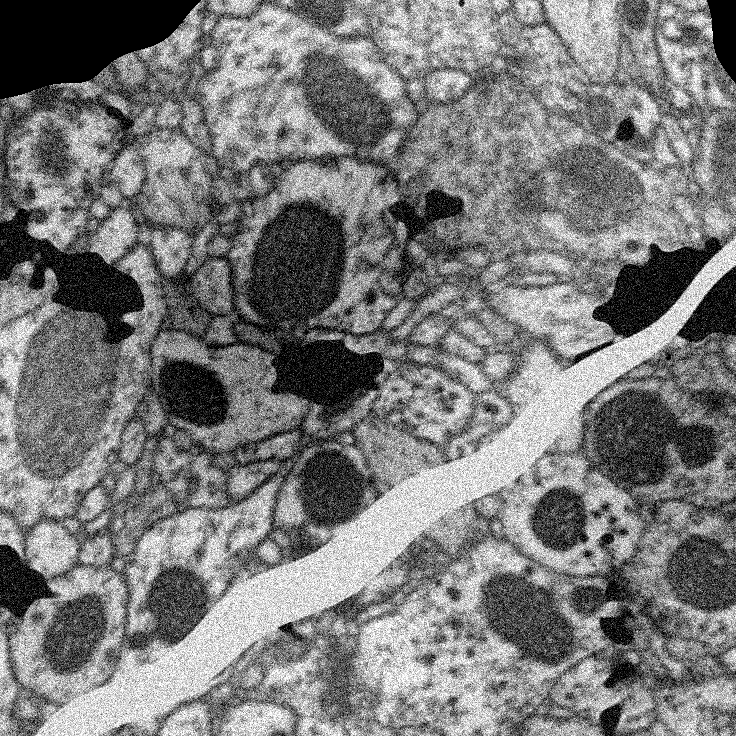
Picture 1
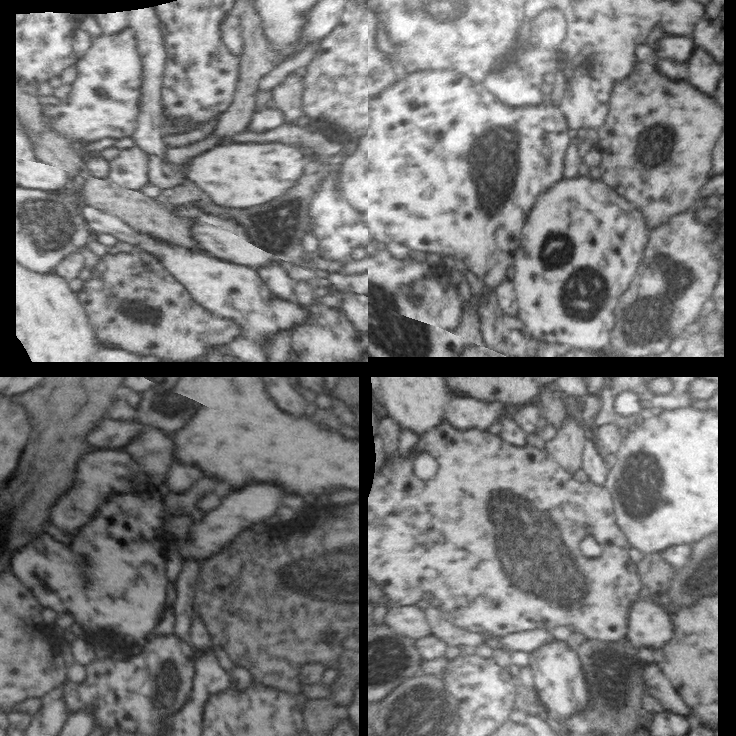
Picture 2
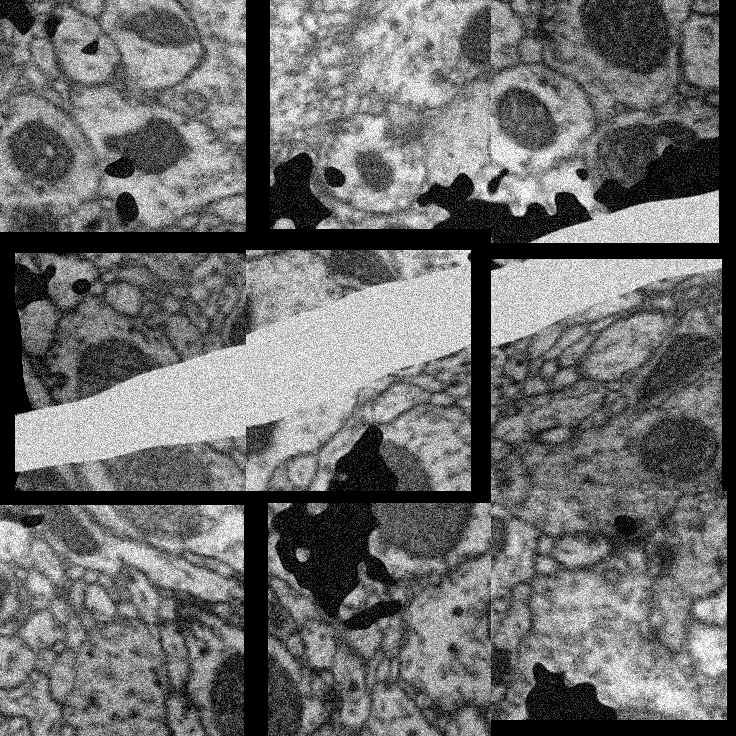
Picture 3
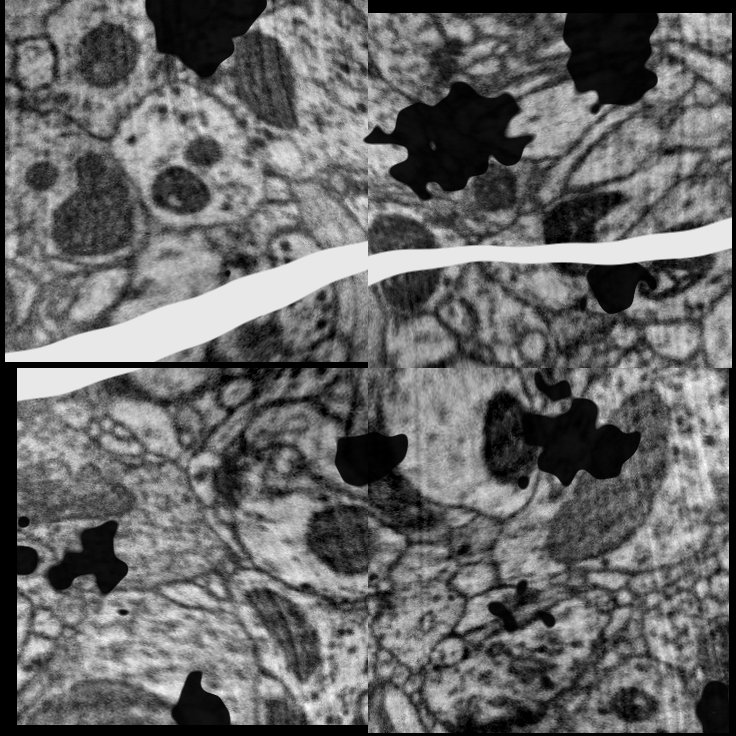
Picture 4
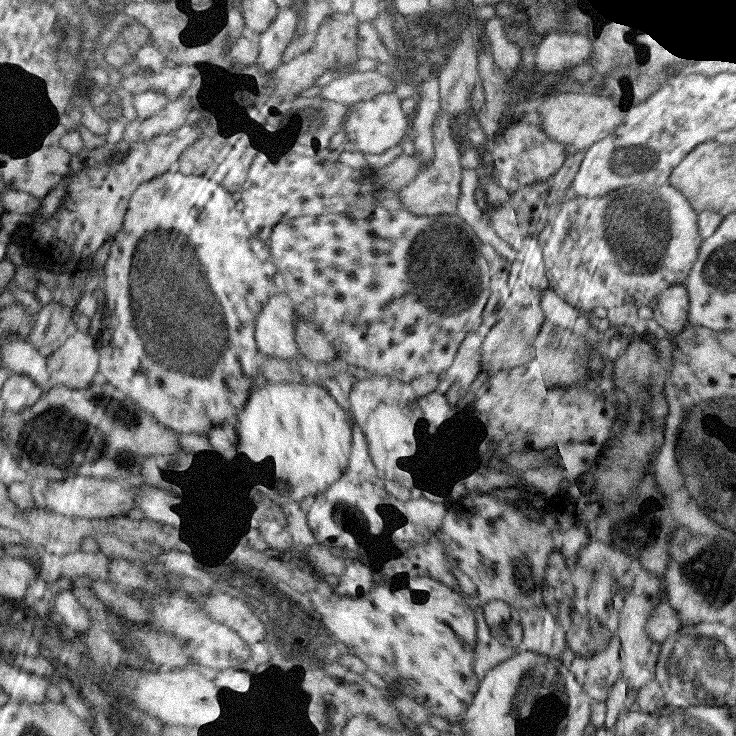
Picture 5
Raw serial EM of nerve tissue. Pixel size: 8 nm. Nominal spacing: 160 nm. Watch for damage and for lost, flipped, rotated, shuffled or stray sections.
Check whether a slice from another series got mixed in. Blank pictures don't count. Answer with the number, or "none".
none

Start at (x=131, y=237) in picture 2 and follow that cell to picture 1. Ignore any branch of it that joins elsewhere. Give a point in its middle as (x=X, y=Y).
(x=178, y=572)

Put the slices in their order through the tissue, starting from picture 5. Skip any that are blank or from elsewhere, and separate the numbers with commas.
5, 3, 1, 4, 2

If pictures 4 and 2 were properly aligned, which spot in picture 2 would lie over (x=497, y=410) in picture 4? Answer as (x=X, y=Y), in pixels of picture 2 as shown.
(x=654, y=464)

